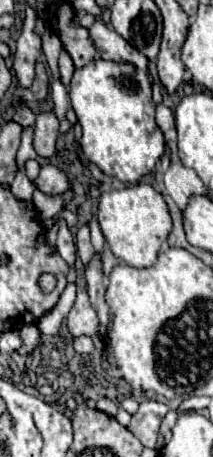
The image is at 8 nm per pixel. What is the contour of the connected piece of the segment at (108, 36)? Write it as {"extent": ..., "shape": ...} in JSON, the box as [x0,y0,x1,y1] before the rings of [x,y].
{"extent":[90,21,150,73],"shape":[[[96,21],[90,27],[90,33],[92,33],[94,45],[96,45],[98,57],[108,59],[108,61],[116,61],[116,63],[132,63],[138,69],[150,73],[148,59],[138,49],[128,45],[128,41],[124,41],[124,37],[120,37],[116,31],[108,29],[104,25],[104,21]]]}

